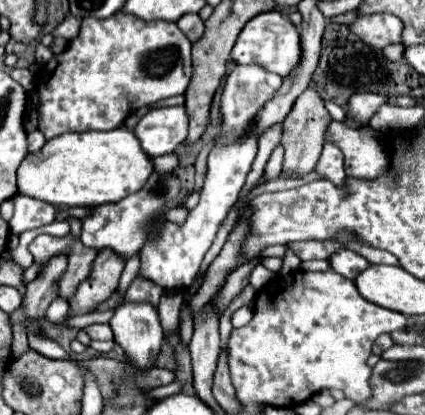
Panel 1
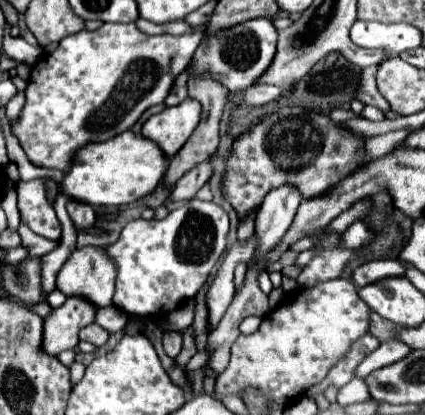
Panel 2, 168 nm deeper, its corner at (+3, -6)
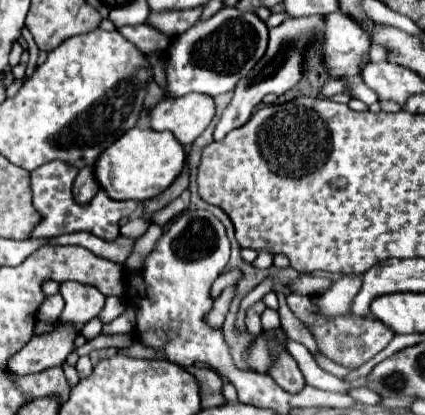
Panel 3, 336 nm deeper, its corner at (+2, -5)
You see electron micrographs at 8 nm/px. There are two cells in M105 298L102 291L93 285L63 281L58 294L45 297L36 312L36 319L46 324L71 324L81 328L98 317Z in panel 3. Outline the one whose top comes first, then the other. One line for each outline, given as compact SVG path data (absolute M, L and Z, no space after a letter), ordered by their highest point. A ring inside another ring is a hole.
M63 281L59 285L65 308L57 320L58 324L71 324L81 328L98 317L105 304L105 295L93 285L77 281Z
M61 293L45 297L44 302L36 312L36 319L46 324L56 324L65 308L64 298L62 297Z

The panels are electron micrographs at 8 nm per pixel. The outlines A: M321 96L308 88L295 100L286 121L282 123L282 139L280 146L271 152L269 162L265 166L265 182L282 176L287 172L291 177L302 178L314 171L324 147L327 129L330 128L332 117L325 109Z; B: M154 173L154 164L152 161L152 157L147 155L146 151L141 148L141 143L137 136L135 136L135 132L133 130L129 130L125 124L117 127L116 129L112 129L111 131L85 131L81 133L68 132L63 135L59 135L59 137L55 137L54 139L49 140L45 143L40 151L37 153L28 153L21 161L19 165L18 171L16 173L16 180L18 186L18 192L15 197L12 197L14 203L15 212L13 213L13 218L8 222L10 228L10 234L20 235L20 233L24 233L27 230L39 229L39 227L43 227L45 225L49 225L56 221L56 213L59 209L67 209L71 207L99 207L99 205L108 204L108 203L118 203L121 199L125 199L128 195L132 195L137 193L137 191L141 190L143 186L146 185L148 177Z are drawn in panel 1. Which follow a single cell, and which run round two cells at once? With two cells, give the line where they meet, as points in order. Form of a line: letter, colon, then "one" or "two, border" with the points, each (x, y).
A: two, border (282, 145), (283, 159), (281, 170), (283, 172)
B: two, border (17, 192), (49, 202), (58, 209)

